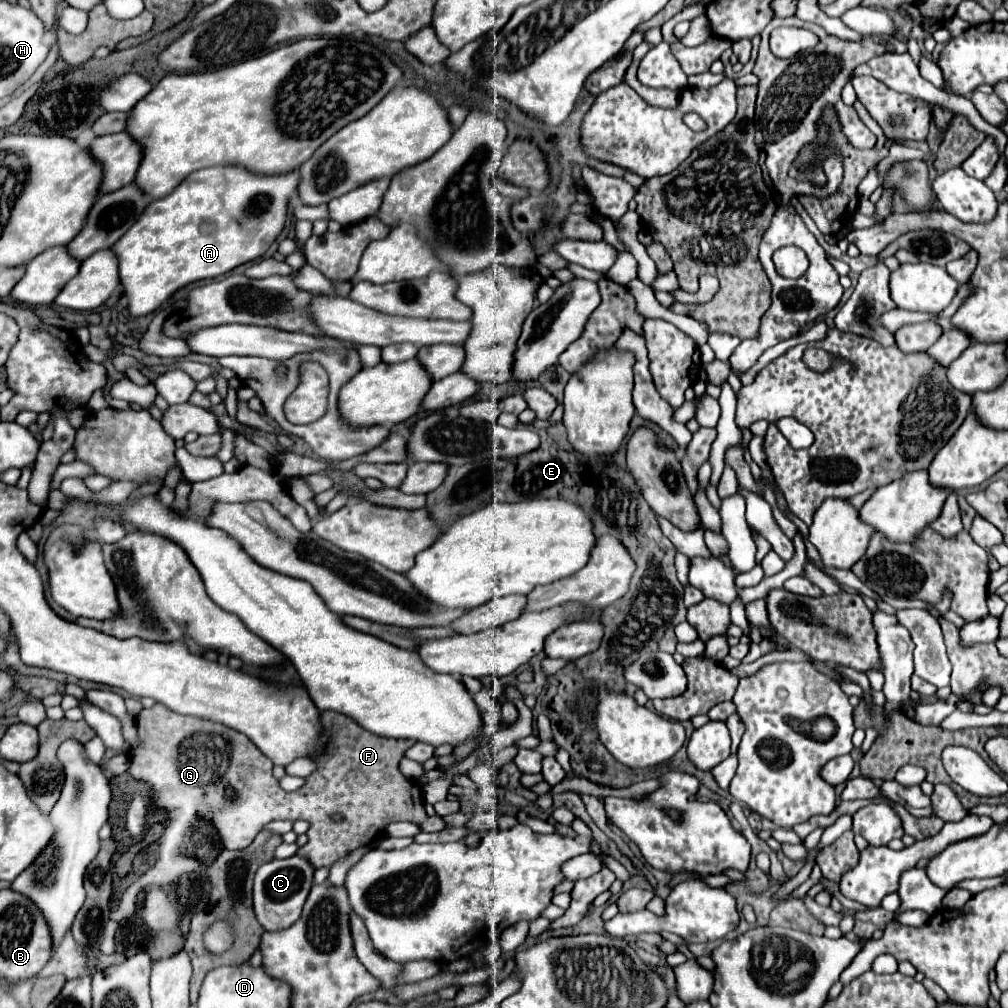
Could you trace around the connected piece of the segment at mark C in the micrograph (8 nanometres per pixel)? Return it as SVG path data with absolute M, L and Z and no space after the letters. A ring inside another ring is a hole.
M294 855L288 859L272 859L258 867L254 877L254 913L258 923L266 931L280 931L294 925L300 919L302 907L312 887L314 869L306 859Z

